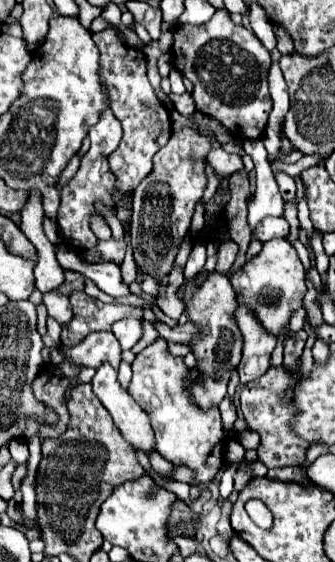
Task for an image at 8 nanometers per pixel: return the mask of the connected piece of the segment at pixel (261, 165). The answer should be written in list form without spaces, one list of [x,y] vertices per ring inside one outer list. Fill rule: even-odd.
[[[249,140],[243,144],[245,152],[253,158],[255,172],[257,172],[257,190],[253,200],[249,202],[249,226],[255,226],[267,216],[283,216],[283,198],[279,194],[275,176],[271,172],[271,164],[267,162],[267,152],[261,140]]]

